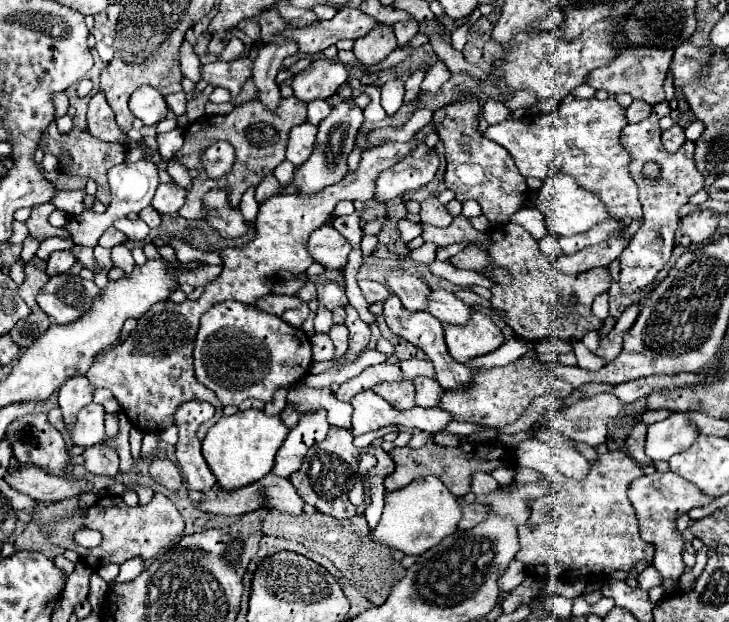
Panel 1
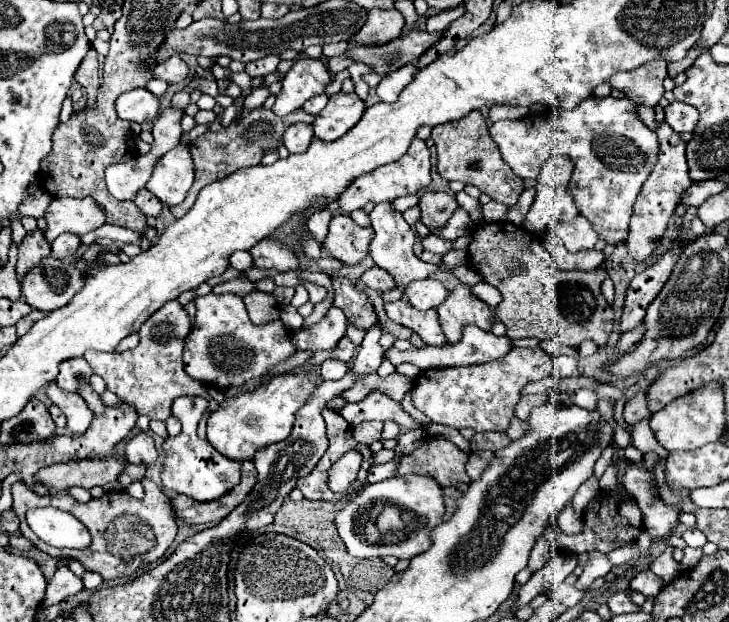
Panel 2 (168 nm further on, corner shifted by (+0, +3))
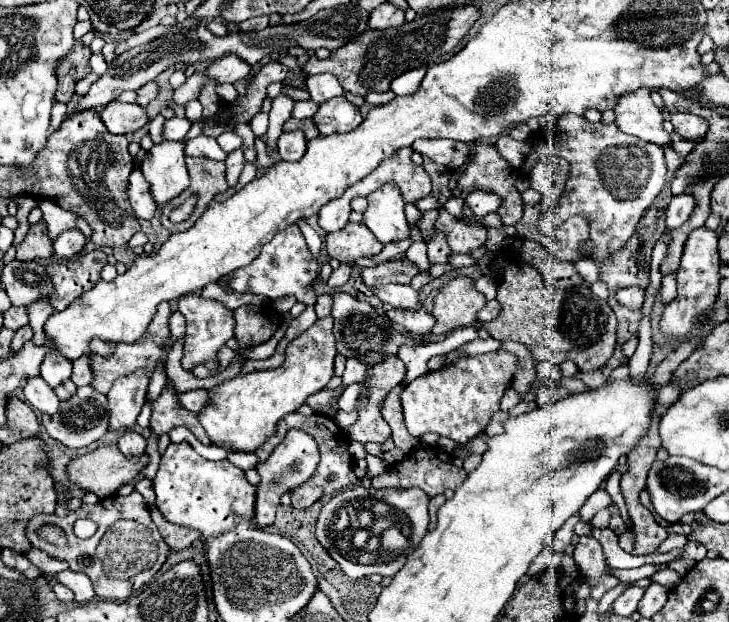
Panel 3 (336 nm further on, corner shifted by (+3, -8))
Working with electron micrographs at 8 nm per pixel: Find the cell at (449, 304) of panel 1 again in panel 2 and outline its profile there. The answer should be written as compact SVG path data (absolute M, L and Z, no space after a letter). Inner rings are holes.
M420 279L420 281L412 281L410 285L404 287L404 297L420 311L426 309L436 309L448 295L448 289L434 279Z

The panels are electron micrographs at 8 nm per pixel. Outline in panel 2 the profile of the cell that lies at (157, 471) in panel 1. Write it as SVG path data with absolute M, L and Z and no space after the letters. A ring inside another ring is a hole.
M140 431L132 439L128 439L126 441L126 457L128 457L128 463L140 463L142 461L146 465L152 465L158 457L152 437L148 433Z

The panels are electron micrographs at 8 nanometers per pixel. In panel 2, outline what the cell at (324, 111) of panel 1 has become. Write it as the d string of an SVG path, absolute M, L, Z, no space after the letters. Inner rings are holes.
M320 93L320 95L312 97L312 99L308 99L308 101L302 105L302 109L304 109L306 113L310 113L310 115L318 115L318 113L324 109L326 103L328 103L328 95Z

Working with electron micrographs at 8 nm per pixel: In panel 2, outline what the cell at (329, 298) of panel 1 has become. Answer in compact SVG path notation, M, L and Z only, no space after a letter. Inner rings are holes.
M332 277L332 285L336 291L334 305L344 311L348 323L360 327L360 329L372 329L378 323L374 305L370 303L368 295L360 289L356 289L354 283L346 277Z

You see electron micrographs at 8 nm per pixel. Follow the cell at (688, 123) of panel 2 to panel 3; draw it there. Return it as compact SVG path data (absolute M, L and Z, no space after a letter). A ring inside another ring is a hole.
M673 114L671 124L685 140L691 140L691 142L697 142L707 132L705 120L701 120L701 116L693 116L693 114Z

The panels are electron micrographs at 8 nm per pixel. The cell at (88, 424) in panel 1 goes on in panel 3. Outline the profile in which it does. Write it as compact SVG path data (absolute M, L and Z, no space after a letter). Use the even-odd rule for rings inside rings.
M41 376L29 380L23 388L27 402L41 414L49 414L55 416L59 414L59 398L53 392L53 388L49 388L49 384L45 384L45 380Z

